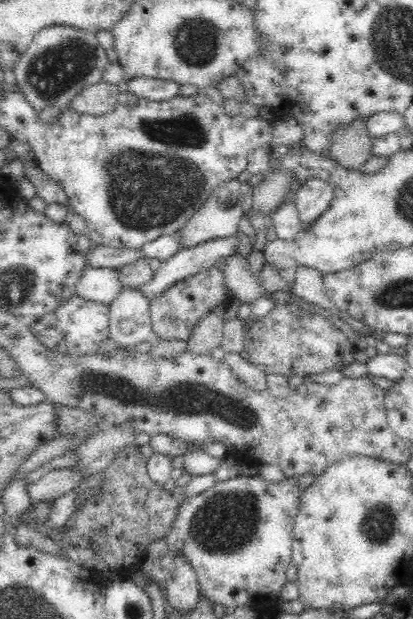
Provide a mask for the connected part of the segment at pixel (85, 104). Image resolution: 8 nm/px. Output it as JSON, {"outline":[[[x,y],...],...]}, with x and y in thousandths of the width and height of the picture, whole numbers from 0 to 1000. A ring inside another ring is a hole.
{"outline":[[[254,131],[201,144],[174,160],[169,173],[186,181],[215,186],[254,186],[269,179],[283,166],[291,152],[286,137],[266,137]]]}

